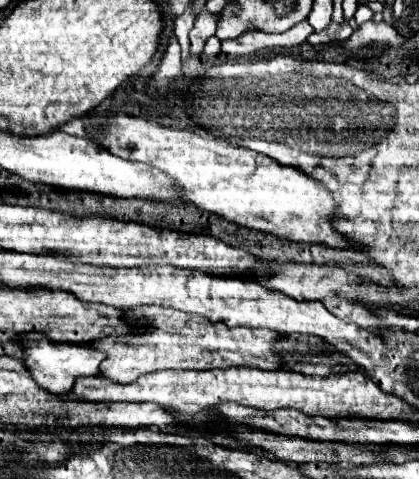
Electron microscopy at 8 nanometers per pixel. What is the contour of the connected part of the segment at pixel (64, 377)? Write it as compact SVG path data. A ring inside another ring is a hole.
M24 334L18 336L20 346L24 348L24 364L26 368L30 368L34 382L50 392L50 394L68 394L74 380L78 376L98 376L100 374L100 362L106 358L102 352L96 352L90 346L78 346L78 344L60 344L60 342L50 342L44 336L38 336L38 340L34 340L32 336Z

